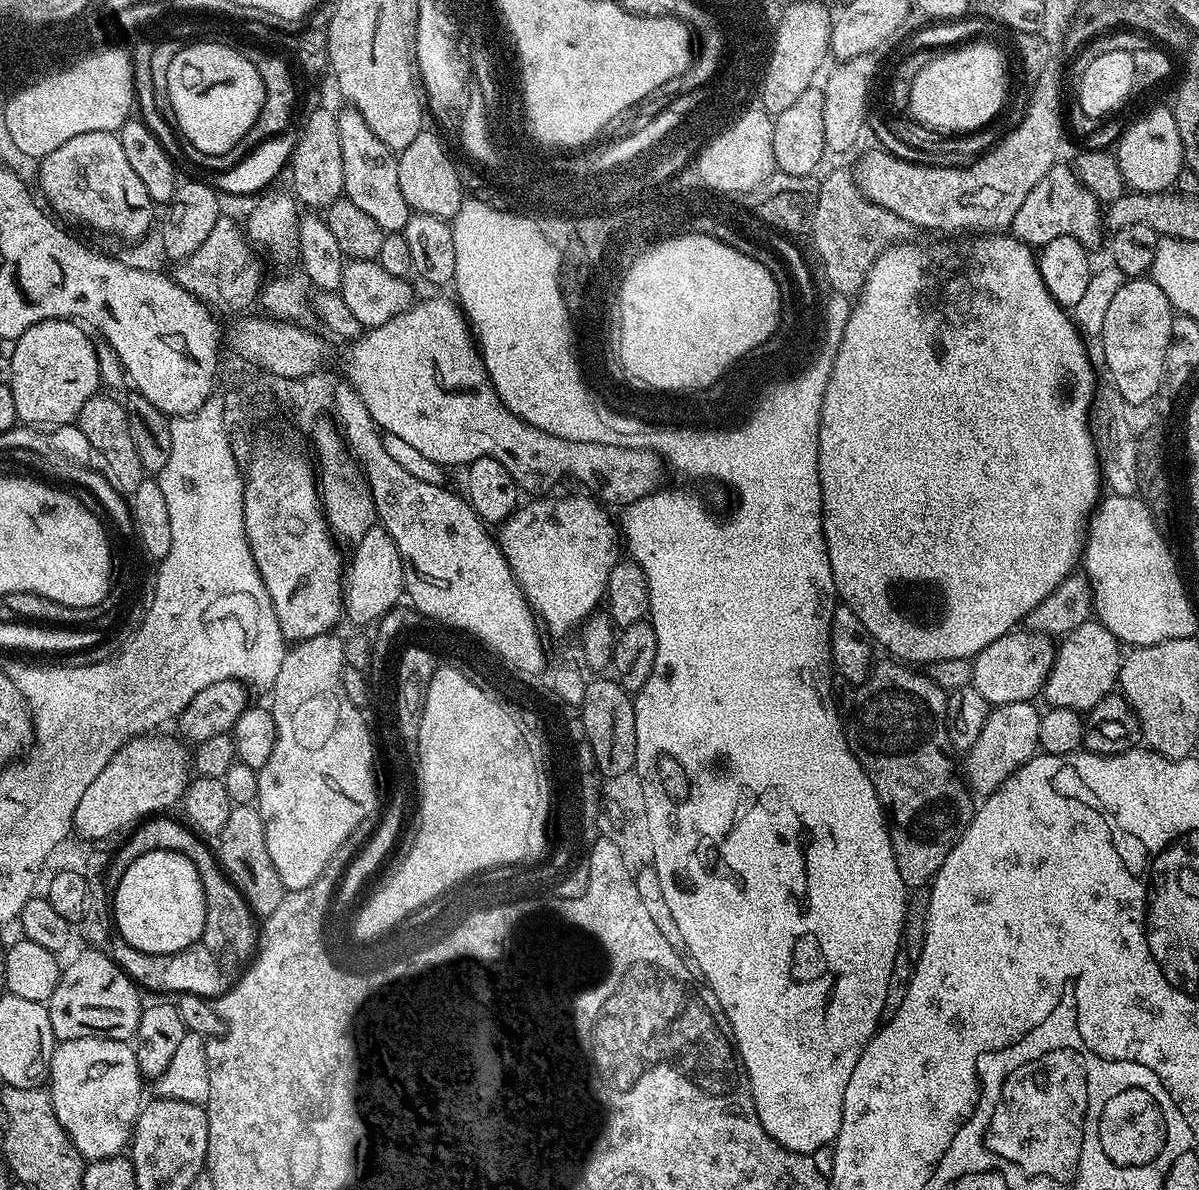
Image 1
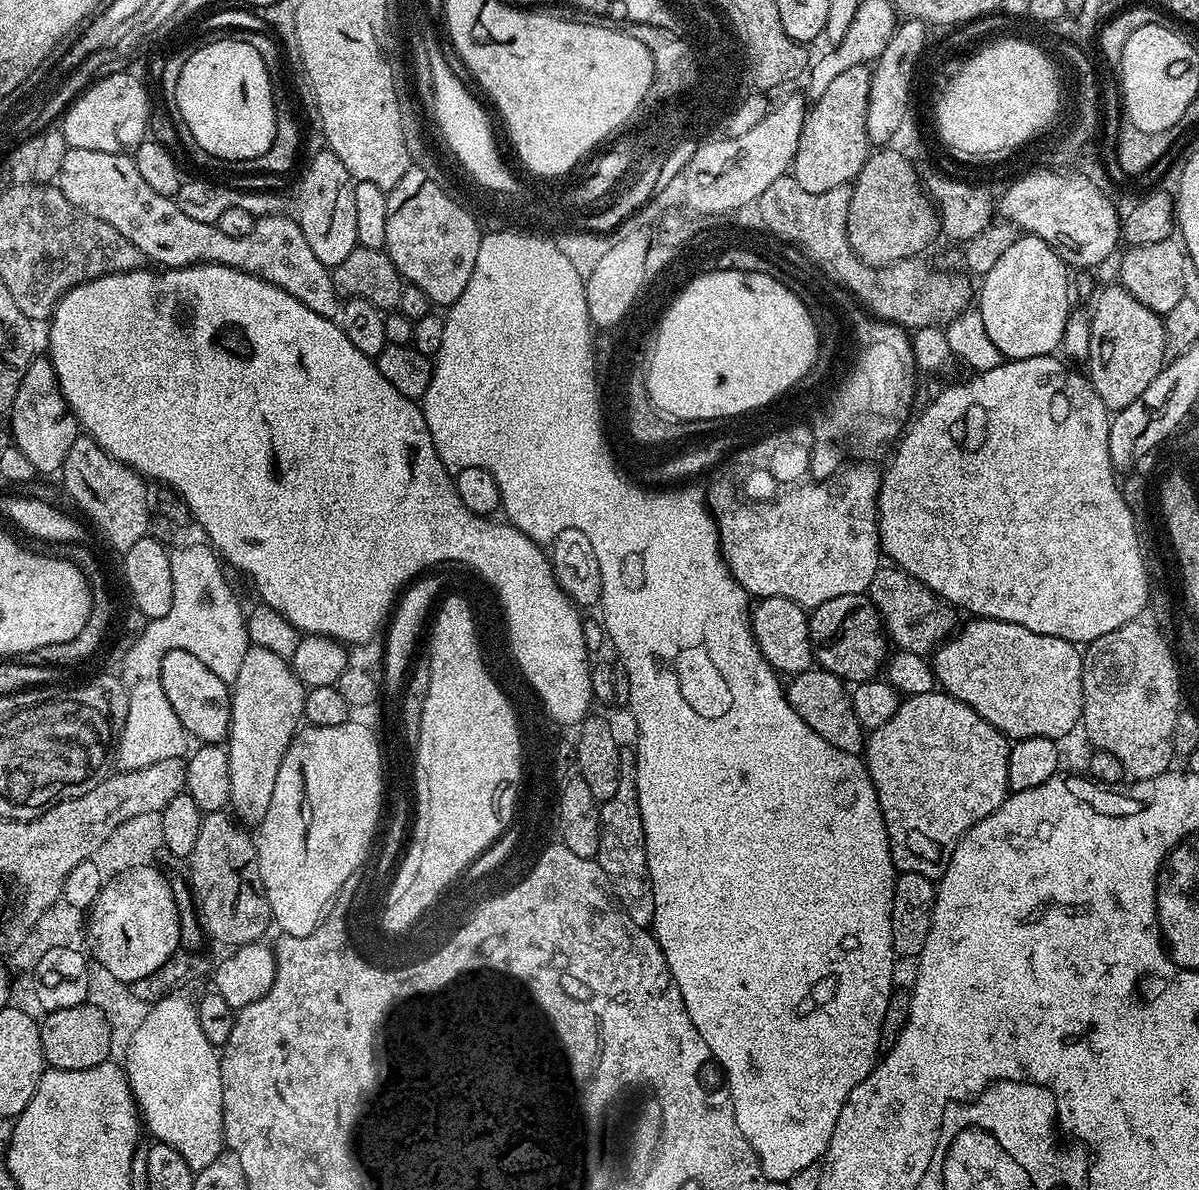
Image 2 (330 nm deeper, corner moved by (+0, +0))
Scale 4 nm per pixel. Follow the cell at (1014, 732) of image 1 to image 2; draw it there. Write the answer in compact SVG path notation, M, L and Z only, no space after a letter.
M933 690L926 694L918 694L917 696L909 696L903 699L894 714L894 718L890 718L890 722L886 722L886 726L878 726L867 733L862 759L864 765L868 767L868 773L874 782L874 790L878 794L882 818L886 822L890 854L897 873L917 872L923 876L933 878L938 878L944 873L952 857L952 849L955 848L957 842L973 826L978 822L982 822L982 818L994 814L998 810L998 806L1002 806L1002 802L1009 796L1010 789L1008 787L1008 775L1006 774L1009 747L1010 741L1008 737L1002 735L994 726L990 726L990 722L986 722L986 718L982 718L982 714L975 712L966 702L949 696L947 691L944 690Z

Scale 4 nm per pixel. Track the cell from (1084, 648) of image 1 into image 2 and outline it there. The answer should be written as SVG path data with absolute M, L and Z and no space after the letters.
M983 618L969 621L935 649L930 663L937 685L982 714L1012 742L1026 738L1059 741L1060 736L1077 731L1084 714L1081 649L1050 634L1034 634L1026 626Z

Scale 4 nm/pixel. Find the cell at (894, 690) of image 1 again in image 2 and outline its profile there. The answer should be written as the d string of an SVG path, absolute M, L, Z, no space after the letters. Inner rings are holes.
M813 666L799 672L797 676L787 681L786 691L790 706L794 706L794 714L818 734L830 746L838 746L838 750L849 752L852 756L860 756L866 743L865 729L861 728L858 718L854 718L852 698L845 681L825 668ZM845 688L845 689L844 689Z

